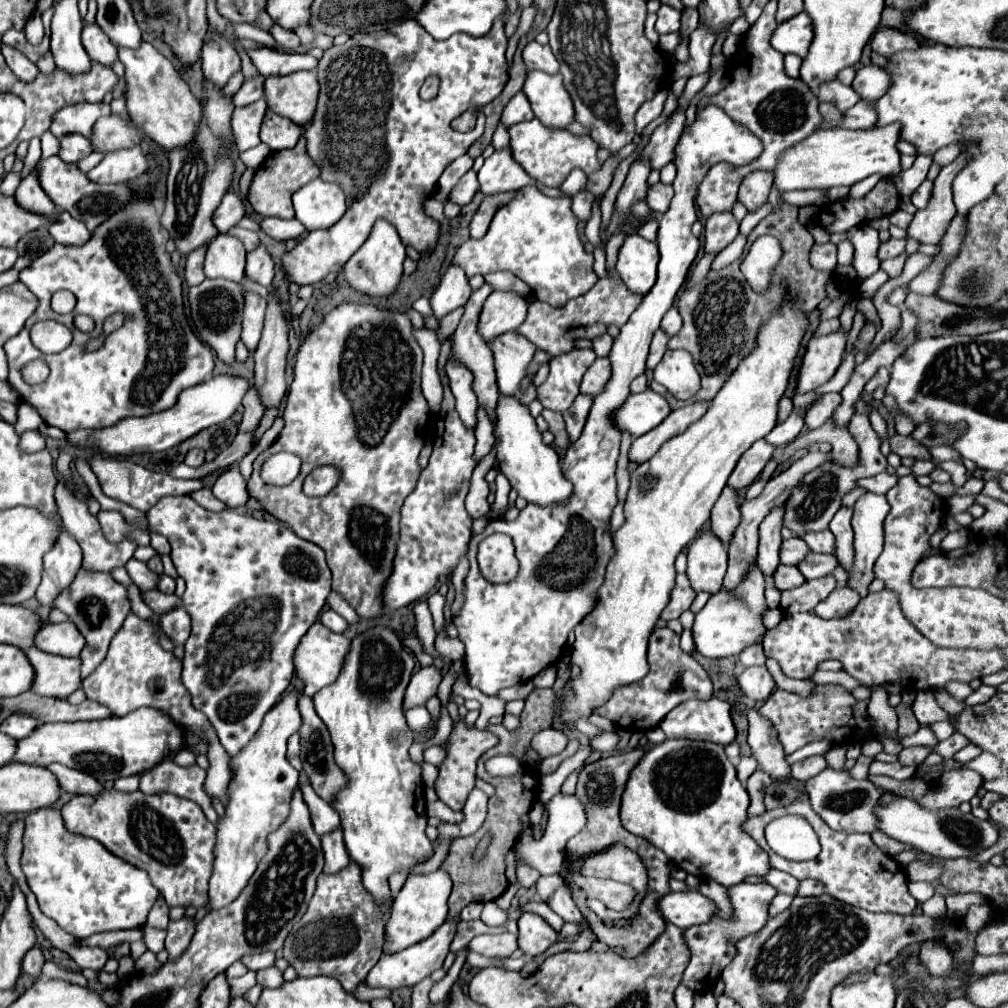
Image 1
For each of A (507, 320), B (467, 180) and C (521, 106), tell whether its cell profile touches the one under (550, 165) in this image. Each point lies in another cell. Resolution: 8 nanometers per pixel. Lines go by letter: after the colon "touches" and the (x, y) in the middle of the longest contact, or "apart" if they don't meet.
A: apart
B: apart
C: touches (521, 121)

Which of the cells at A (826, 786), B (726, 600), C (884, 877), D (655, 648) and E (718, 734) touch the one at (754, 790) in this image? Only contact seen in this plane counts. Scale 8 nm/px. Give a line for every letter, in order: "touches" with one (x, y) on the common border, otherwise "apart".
A: apart
B: apart
C: touches (757, 815)
D: apart
E: apart

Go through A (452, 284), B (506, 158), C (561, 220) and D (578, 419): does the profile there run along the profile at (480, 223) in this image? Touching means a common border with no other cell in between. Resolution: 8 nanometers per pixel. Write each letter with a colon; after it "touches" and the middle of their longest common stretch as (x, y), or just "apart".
A: apart
B: touches (499, 192)
C: touches (491, 219)
D: apart

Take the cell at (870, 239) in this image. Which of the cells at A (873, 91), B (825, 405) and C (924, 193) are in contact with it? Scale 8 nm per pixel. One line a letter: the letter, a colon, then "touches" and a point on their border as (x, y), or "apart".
A: apart
B: apart
C: apart

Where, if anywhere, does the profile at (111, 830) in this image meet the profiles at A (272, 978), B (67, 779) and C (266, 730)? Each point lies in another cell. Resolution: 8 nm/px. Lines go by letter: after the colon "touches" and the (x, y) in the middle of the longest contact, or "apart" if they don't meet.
A: apart
B: touches (88, 793)
C: touches (212, 864)

